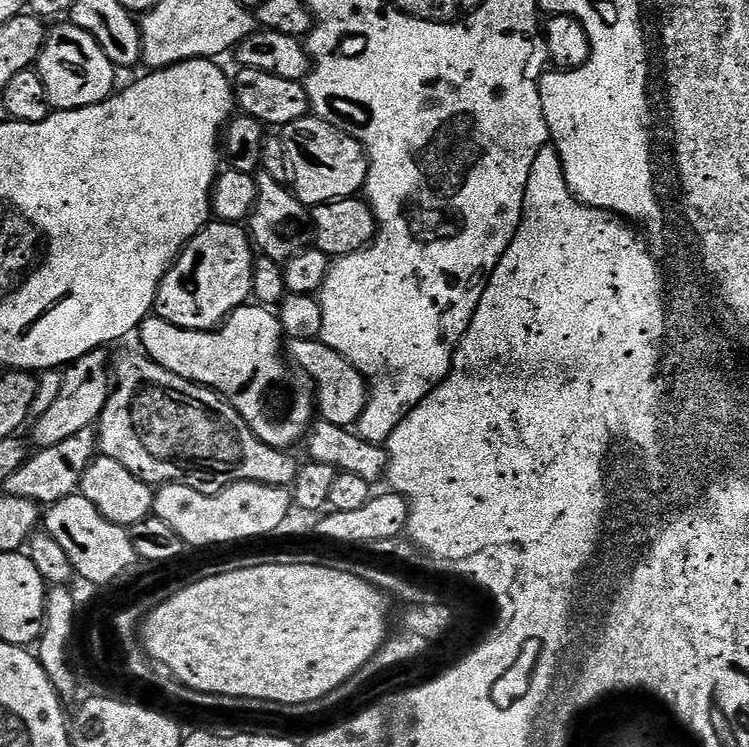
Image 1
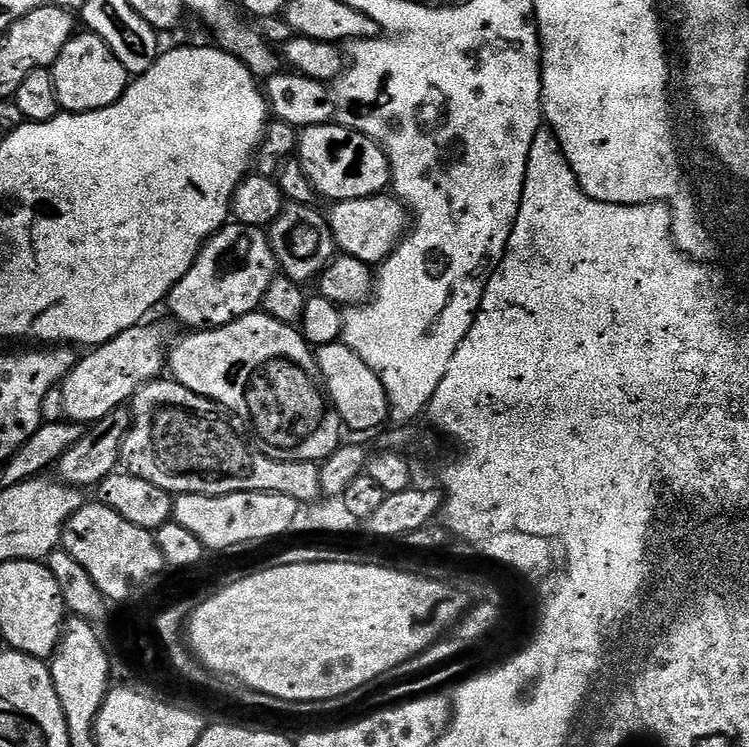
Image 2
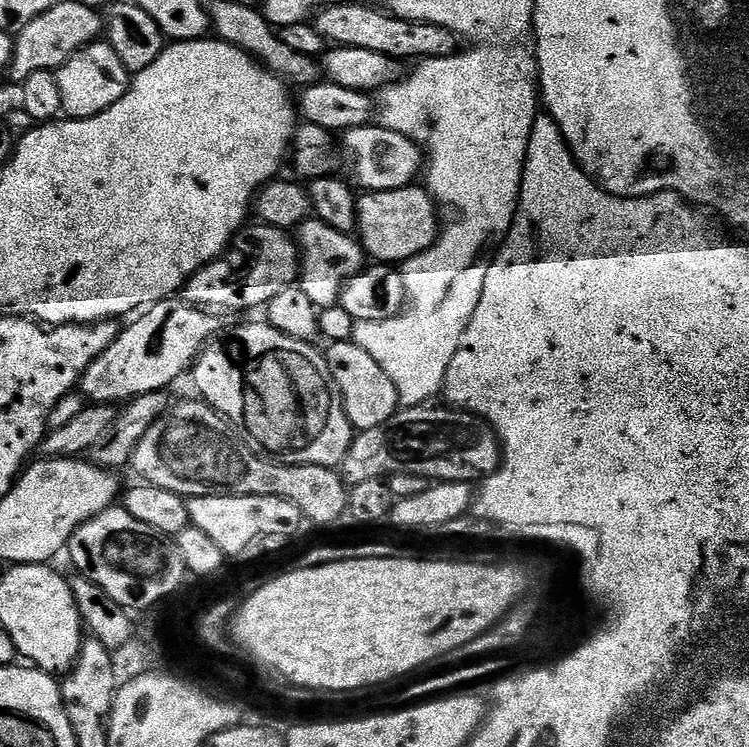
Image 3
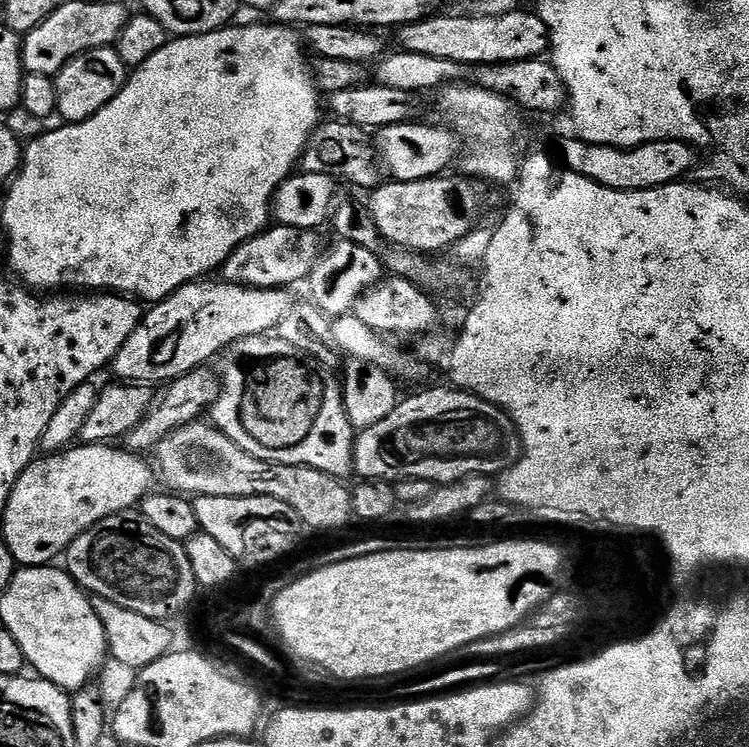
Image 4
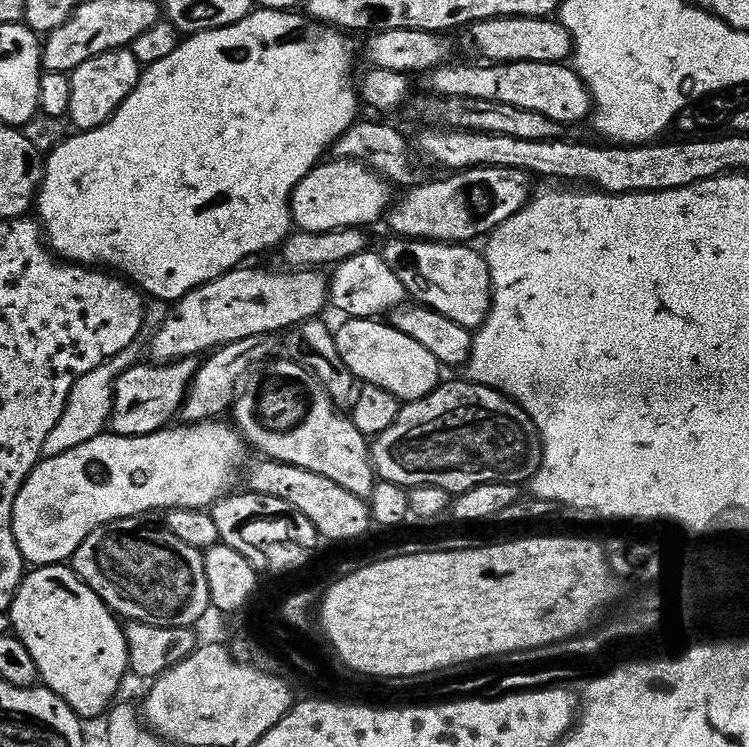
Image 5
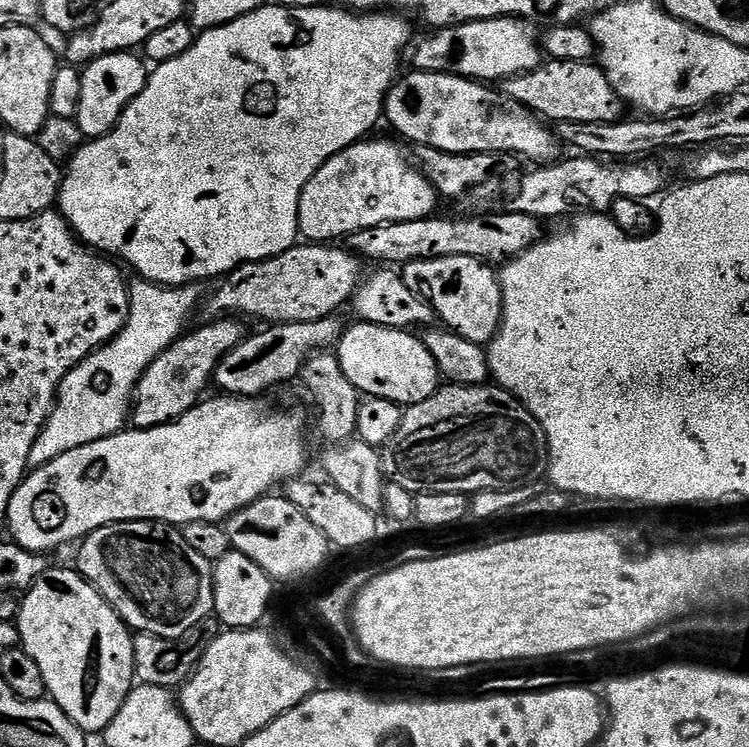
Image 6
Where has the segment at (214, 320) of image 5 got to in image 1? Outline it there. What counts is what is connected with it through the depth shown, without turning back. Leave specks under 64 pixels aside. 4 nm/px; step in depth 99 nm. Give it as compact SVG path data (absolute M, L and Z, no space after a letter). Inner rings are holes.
M104 350L87 352L63 369L62 391L58 394L58 399L54 406L50 406L50 410L46 410L46 414L35 417L31 425L37 449L58 446L58 442L74 438L78 430L86 430L99 421L110 395L110 360L108 364L106 353Z

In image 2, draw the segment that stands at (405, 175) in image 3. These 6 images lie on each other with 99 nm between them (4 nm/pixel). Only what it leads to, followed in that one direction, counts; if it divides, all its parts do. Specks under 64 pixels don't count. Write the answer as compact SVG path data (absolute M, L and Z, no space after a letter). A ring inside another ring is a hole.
M335 122L299 129L295 155L317 193L328 202L381 195L392 183L392 163L373 136Z

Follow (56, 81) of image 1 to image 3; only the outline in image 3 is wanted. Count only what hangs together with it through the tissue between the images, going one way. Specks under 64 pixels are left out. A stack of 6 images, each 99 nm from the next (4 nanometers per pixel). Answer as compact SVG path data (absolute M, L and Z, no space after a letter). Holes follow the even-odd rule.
M97 42L79 48L56 72L56 81L58 91L62 93L63 115L74 120L85 120L102 114L126 94L130 74L126 66L122 66L122 58L114 54L107 42Z

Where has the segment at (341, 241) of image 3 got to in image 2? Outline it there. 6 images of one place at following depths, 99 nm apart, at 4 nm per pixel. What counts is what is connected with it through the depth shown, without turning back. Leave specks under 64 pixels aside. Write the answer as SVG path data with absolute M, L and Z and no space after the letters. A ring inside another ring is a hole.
M285 203L281 207L280 217L267 229L277 265L283 275L301 286L307 285L307 280L315 281L338 252L327 219L318 209L310 204Z

